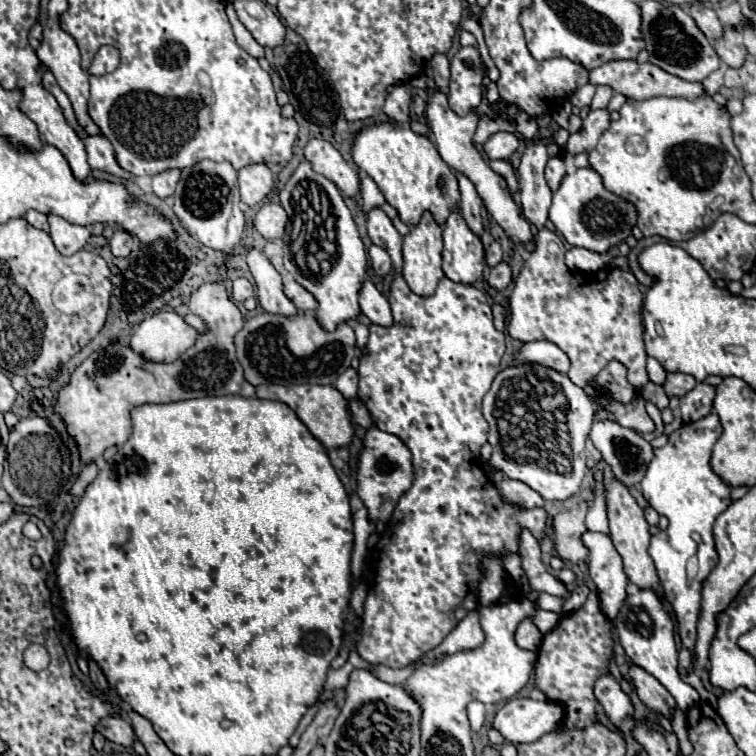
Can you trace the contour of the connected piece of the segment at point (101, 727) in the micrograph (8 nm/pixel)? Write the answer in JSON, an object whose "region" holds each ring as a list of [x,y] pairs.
{"region":[[[114,716],[102,718],[96,724],[96,732],[100,732],[104,738],[108,738],[116,744],[122,744],[124,748],[132,748],[134,740],[136,740],[136,734],[134,734],[132,726],[128,722],[124,722],[122,718],[114,718]]]}

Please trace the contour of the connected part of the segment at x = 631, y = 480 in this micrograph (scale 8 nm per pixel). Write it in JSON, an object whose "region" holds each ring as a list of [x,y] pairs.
{"region":[[[606,420],[592,426],[590,438],[620,482],[632,486],[644,478],[654,456],[652,446],[644,436],[630,428],[622,428],[618,422]]]}

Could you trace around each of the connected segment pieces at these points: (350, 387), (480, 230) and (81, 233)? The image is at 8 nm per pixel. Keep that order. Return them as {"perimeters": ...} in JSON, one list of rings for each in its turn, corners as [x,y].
{"perimeters":[[[[348,368],[338,380],[336,380],[336,388],[342,392],[342,396],[346,400],[356,400],[358,394],[358,372],[354,368]]],[[[456,174],[456,176],[458,176],[458,184],[460,184],[460,194],[462,194],[460,214],[462,214],[462,218],[468,222],[468,228],[470,228],[476,236],[482,236],[482,234],[484,234],[484,224],[482,224],[482,216],[480,216],[482,200],[480,200],[480,196],[476,194],[474,184],[472,184],[466,176],[462,176],[462,174]]],[[[48,216],[48,222],[50,222],[50,232],[52,232],[52,242],[58,248],[58,252],[64,256],[72,256],[80,252],[92,236],[90,228],[68,224],[60,216]]]]}

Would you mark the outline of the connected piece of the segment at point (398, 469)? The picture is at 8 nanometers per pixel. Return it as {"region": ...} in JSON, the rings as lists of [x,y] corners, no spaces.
{"region":[[[370,428],[366,434],[366,448],[358,462],[358,496],[364,500],[370,518],[376,522],[376,532],[382,532],[396,502],[408,490],[408,486],[412,486],[412,460],[408,448],[396,436]]]}

